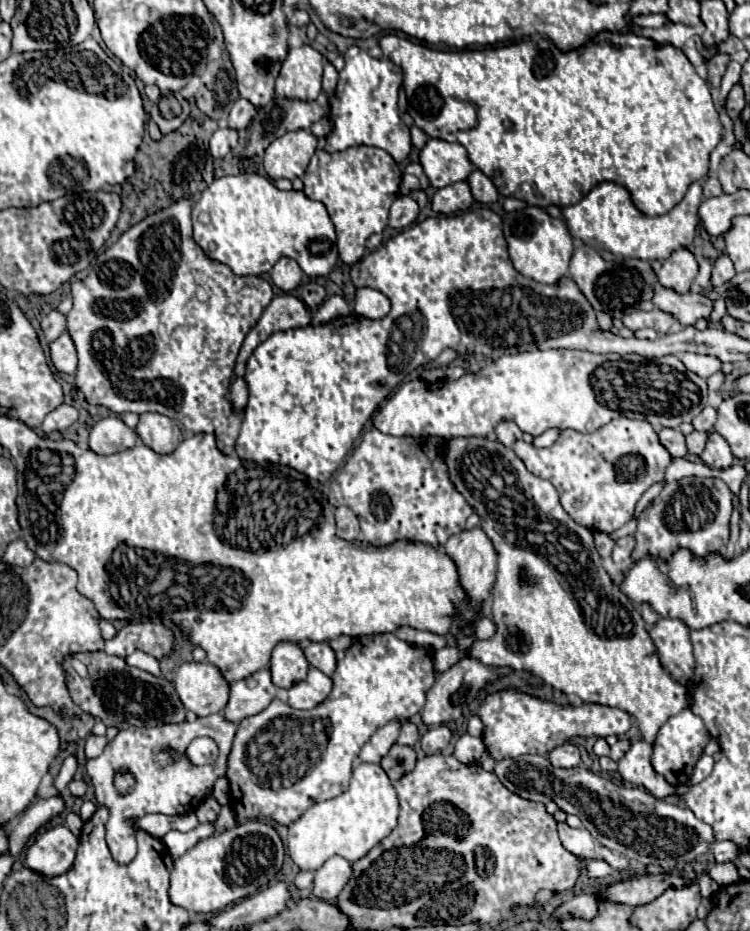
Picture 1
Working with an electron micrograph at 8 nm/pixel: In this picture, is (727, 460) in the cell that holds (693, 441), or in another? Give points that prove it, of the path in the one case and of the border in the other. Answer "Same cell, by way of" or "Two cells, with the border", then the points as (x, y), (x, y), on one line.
Two cells, with the border (698, 458), (701, 456), (701, 453), (703, 453), (704, 446), (706, 446), (707, 444), (709, 432)

